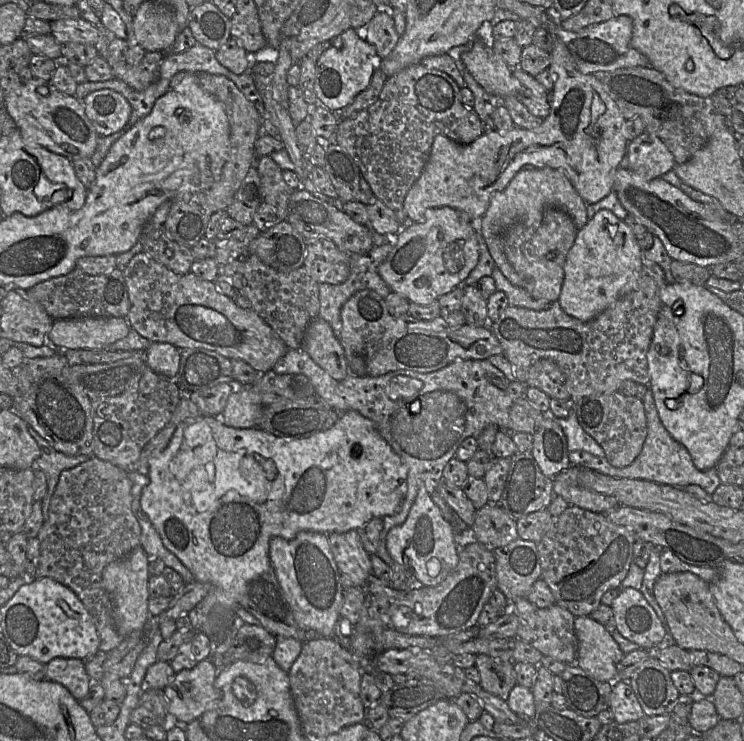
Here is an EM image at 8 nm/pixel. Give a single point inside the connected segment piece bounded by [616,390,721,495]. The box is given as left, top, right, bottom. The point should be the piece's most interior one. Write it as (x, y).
(662, 460)

